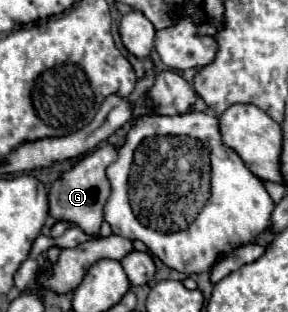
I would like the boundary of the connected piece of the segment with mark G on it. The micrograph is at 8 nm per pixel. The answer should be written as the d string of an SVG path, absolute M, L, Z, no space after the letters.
M107 143L99 147L97 151L83 157L73 169L65 171L61 179L57 179L49 191L49 207L51 217L55 221L69 221L81 229L85 229L87 235L99 235L101 223L103 223L103 207L111 195L111 183L107 179L105 169L117 159L117 147Z

